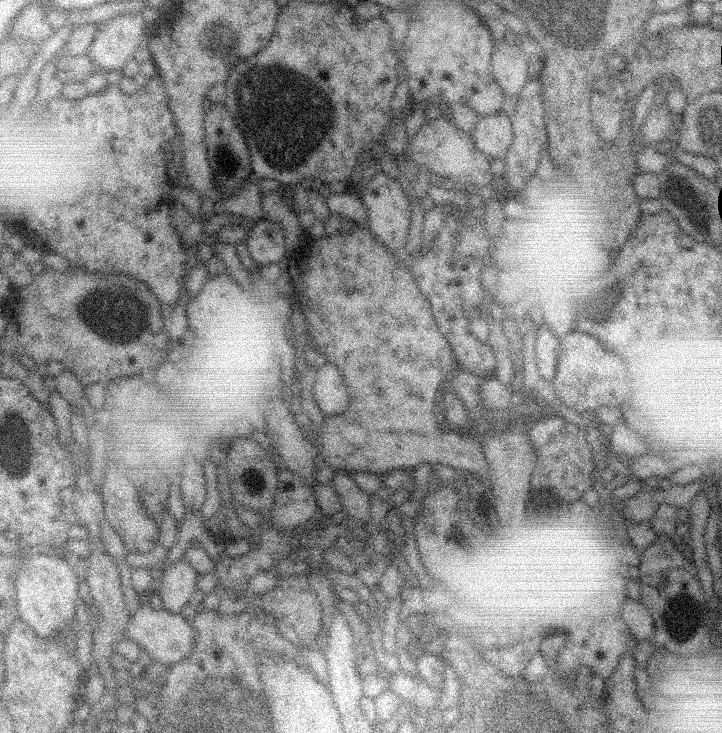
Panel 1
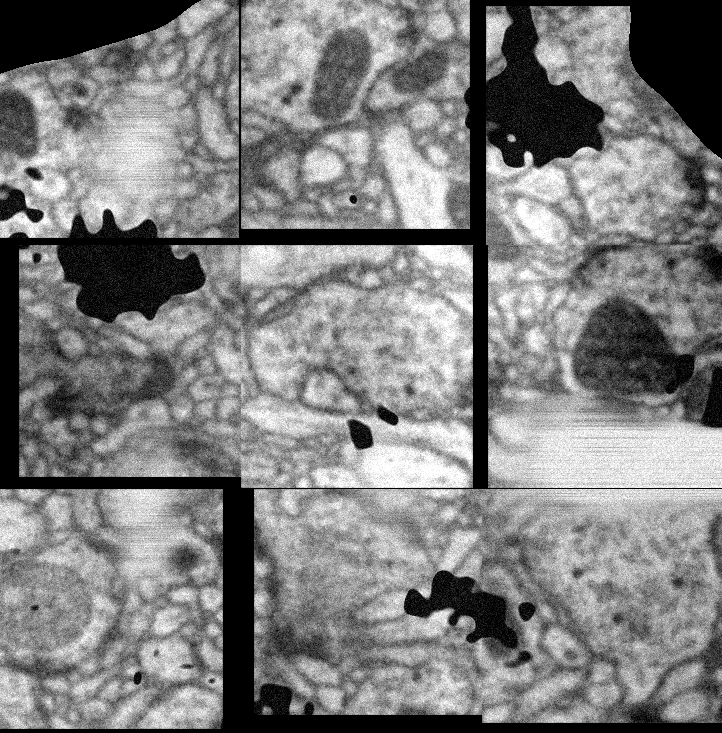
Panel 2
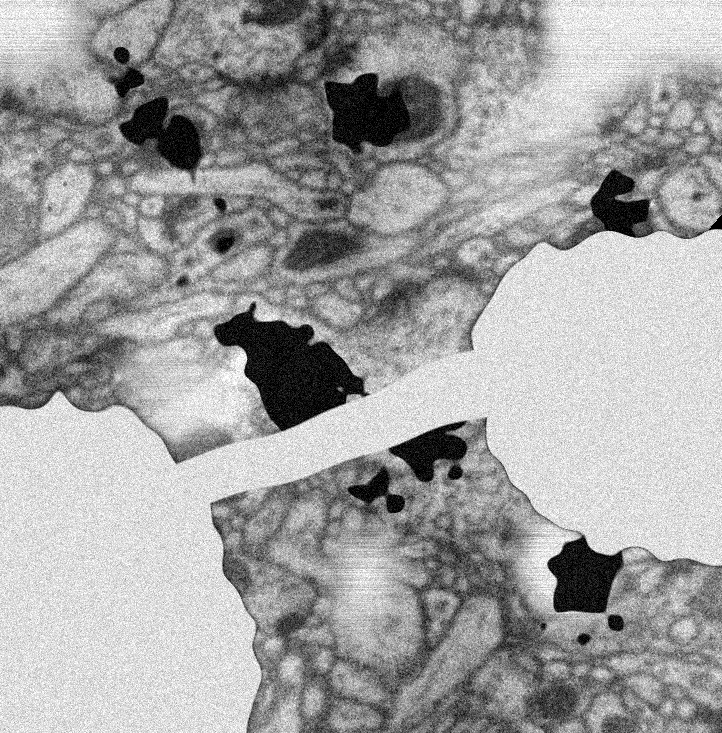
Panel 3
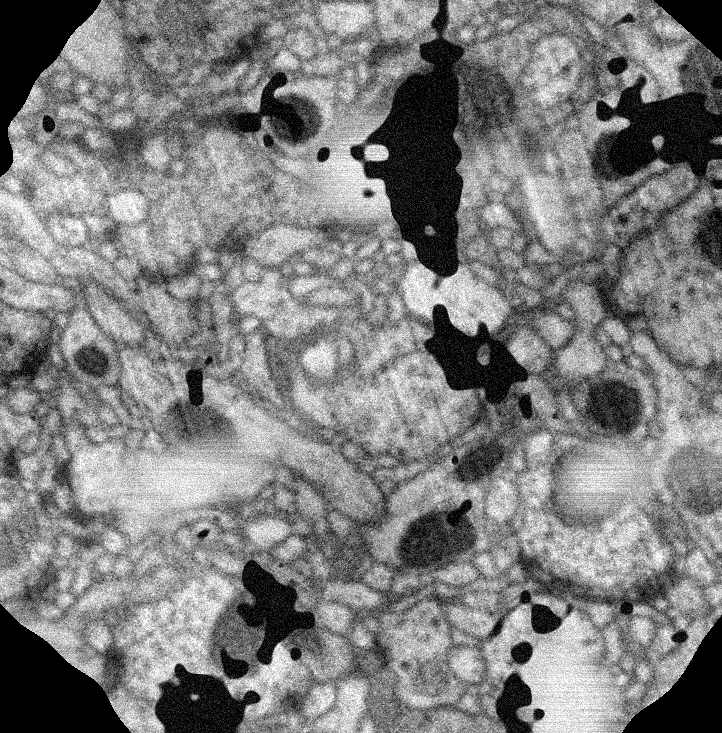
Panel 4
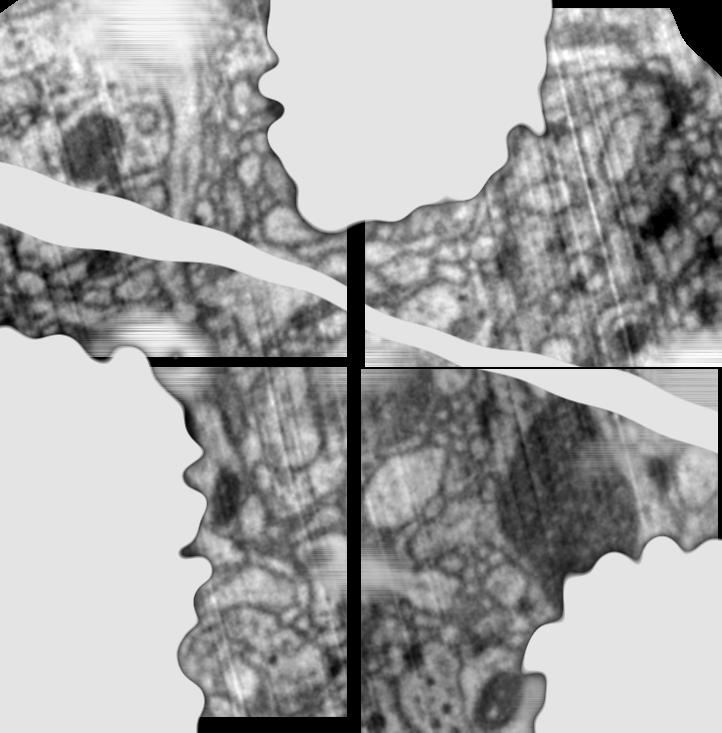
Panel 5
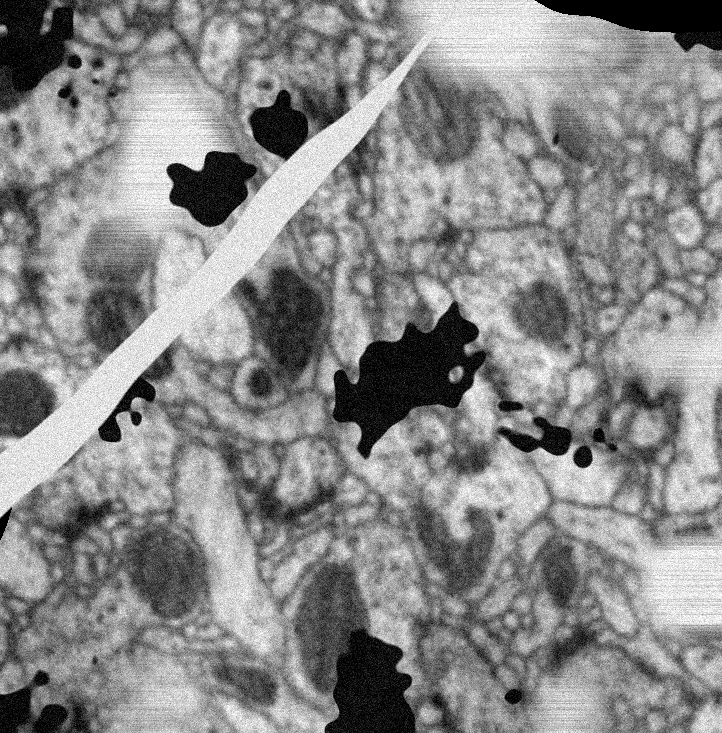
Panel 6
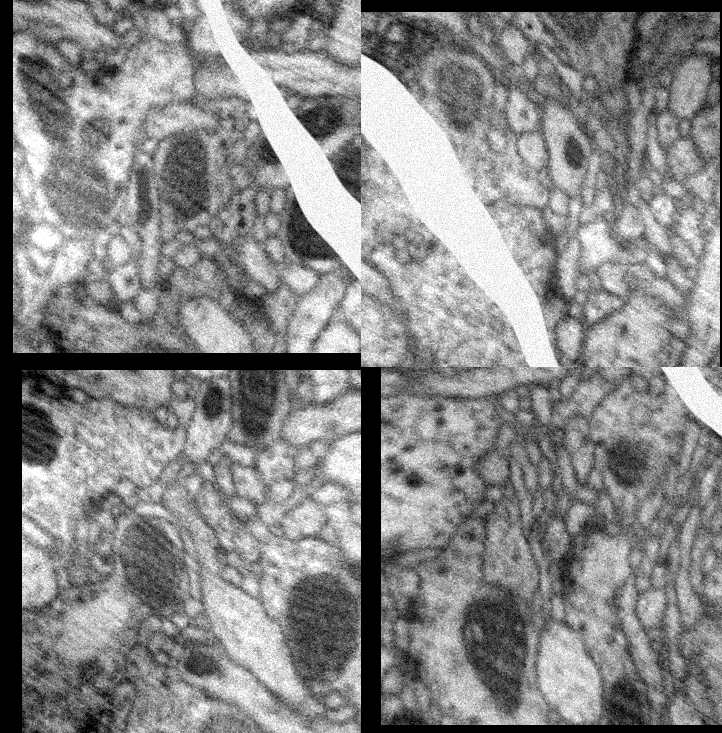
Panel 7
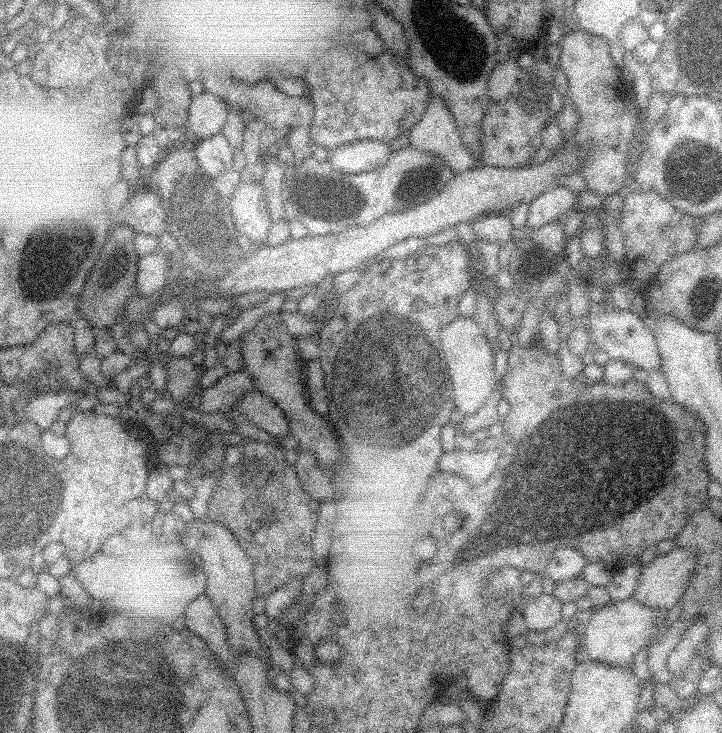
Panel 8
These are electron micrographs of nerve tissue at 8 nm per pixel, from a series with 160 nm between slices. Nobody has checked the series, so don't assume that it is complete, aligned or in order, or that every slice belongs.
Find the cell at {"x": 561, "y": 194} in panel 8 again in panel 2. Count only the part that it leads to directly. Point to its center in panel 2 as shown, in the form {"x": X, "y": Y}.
{"x": 452, "y": 436}

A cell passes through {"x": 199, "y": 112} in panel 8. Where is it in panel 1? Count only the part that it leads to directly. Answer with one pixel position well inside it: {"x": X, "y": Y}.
{"x": 509, "y": 64}

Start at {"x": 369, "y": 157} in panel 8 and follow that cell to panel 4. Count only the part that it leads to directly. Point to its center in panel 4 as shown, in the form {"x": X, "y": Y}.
{"x": 500, "y": 497}

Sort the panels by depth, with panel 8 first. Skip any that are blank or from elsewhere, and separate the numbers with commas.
8, 5, 4, 2, 1, 3, 7, 6

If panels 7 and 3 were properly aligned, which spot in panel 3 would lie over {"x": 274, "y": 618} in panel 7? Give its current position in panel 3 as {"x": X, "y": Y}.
{"x": 114, "y": 262}

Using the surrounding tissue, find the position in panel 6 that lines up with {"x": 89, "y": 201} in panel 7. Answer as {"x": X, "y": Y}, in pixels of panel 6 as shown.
{"x": 471, "y": 578}

